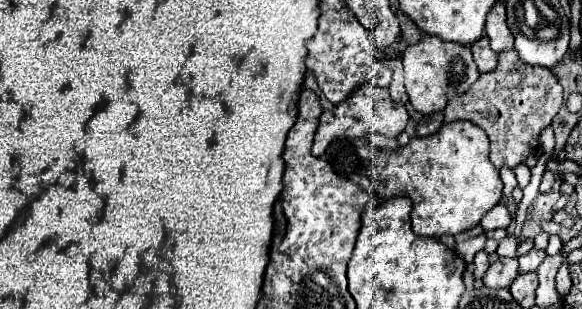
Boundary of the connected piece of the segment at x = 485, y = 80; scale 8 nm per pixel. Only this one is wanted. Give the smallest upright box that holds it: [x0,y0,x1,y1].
[444,51,564,169]

